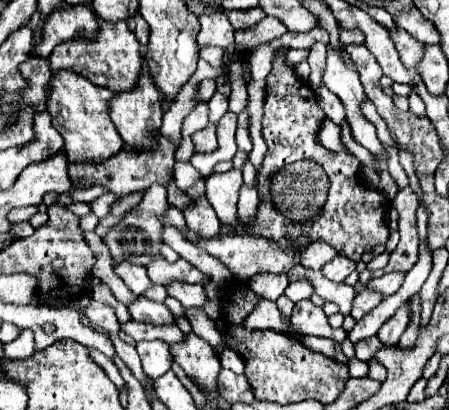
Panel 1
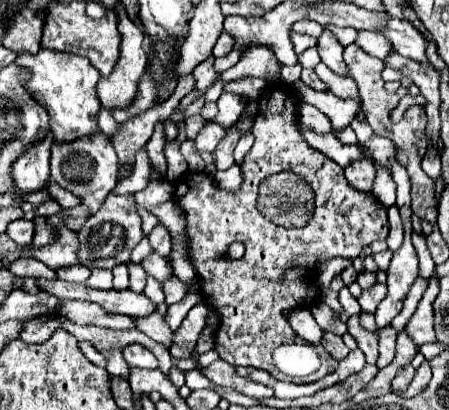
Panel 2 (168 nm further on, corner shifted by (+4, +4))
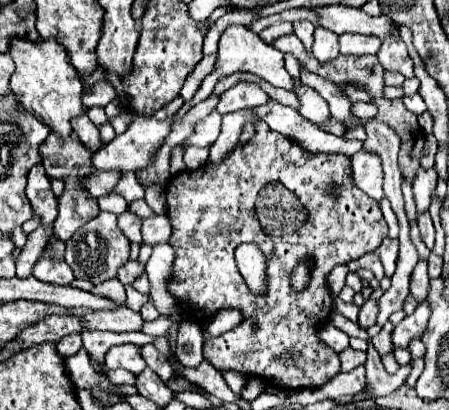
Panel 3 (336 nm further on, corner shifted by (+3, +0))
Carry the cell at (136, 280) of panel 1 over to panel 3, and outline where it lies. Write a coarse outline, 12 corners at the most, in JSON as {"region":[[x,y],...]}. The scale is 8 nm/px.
{"region":[[116,278],[96,284],[92,294],[116,302],[126,302],[124,286]]}

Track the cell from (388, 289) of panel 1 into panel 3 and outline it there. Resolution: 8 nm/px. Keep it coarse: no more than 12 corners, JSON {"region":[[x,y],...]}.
{"region":[[368,300],[360,308],[360,328],[370,328],[376,324],[378,304]]}

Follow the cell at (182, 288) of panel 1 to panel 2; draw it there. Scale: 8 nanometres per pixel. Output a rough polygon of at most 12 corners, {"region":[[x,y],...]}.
{"region":[[153,252],[141,266],[159,284],[173,276],[169,262]]}

